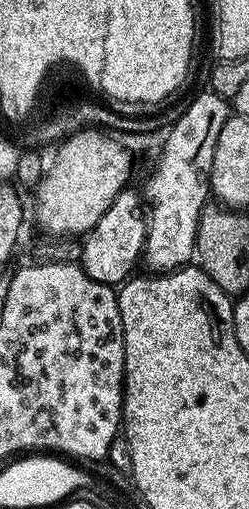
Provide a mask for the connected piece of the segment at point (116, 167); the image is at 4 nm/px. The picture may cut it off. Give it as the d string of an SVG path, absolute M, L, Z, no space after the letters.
M102 129L78 131L63 139L57 150L54 164L45 168L38 182L38 204L34 211L32 207L32 219L34 215L50 237L82 237L104 217L118 194L127 190L135 156L113 134Z

